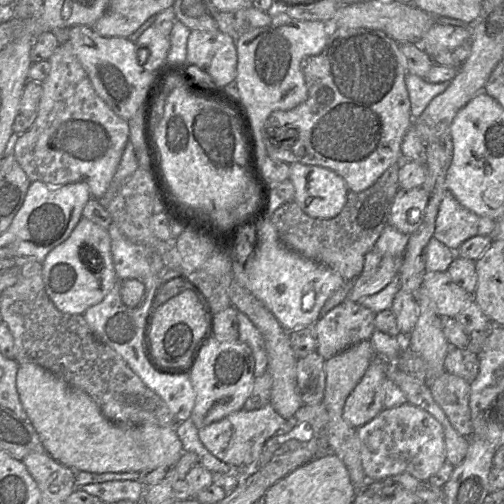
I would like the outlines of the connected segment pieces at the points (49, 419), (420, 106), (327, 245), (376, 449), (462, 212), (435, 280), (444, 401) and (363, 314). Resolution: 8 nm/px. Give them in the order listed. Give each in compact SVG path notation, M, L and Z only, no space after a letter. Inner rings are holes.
M37 364L19 365L16 388L27 417L46 452L75 471L139 473L159 467L171 469L184 452L175 427L114 423L102 414L97 403L87 393L73 388Z
M407 73L405 85L410 99L410 113L413 118L418 118L426 109L431 100L447 89L450 82L430 83L425 79Z
M401 162L390 166L379 179L362 192L348 191L347 201L339 215L332 219L308 216L295 202L286 202L270 217L282 243L305 258L323 264L338 272L346 282L354 282L363 271L365 256L370 252L389 221L394 198L399 191L398 174Z
M410 403L383 408L371 421L357 429L363 469L368 481L381 481L389 476L409 474L428 481L446 462L443 430L425 410Z
M446 191L436 217L434 237L456 251L471 237L491 236L495 228L495 220L471 212L463 207L451 192Z
M427 272L421 287L434 303L440 317L455 317L471 301L473 295L457 285L446 272Z
M446 371L428 383L435 402L444 411L453 428L460 435L471 437L470 383Z
M344 301L314 324L316 352L326 361L361 341L370 341L376 329L375 316L360 303Z

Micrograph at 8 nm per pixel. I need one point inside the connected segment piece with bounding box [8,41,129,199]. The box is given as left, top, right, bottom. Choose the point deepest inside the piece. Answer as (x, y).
(76, 138)

